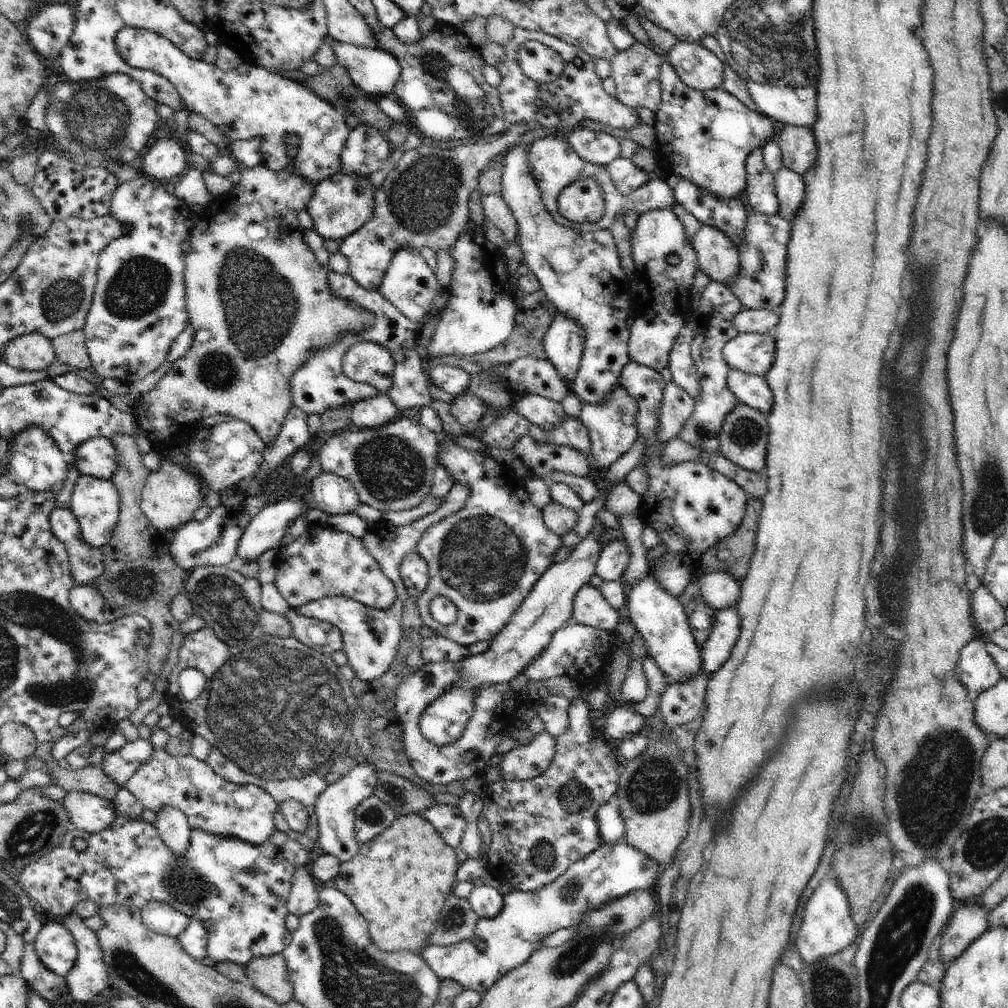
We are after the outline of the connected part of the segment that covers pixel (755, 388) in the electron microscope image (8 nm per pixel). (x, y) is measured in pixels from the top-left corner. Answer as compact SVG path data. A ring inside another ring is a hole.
M730 369L727 376L728 388L740 403L760 412L770 412L774 396L764 378Z

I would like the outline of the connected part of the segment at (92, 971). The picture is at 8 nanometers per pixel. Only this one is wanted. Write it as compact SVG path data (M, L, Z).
M68 914L66 920L62 924L70 930L73 934L74 940L77 944L77 959L75 960L74 966L70 969L70 972L65 976L67 982L67 990L70 996L82 1004L92 1006L96 996L100 996L104 992L104 988L109 986L109 974L108 967L103 961L103 952L99 945L98 937L96 933L91 929L88 929L82 918L77 914Z

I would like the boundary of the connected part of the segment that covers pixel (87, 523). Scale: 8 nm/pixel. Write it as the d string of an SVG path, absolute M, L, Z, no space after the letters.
M80 475L74 484L69 509L77 518L82 538L92 548L102 549L112 538L119 519L121 496L111 480Z

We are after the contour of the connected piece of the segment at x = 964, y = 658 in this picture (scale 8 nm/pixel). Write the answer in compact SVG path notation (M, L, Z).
M974 637L962 648L957 664L957 675L972 701L1000 682L1001 674L997 664L988 654L982 638Z

